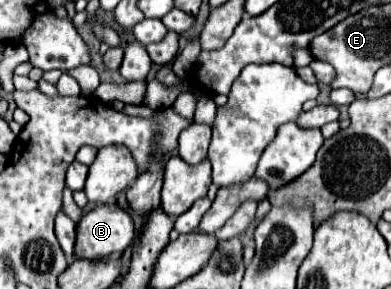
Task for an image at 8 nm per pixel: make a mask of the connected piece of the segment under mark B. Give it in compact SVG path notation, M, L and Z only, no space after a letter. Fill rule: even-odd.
M117 203L97 205L77 223L75 255L85 259L125 251L135 237L131 215Z

